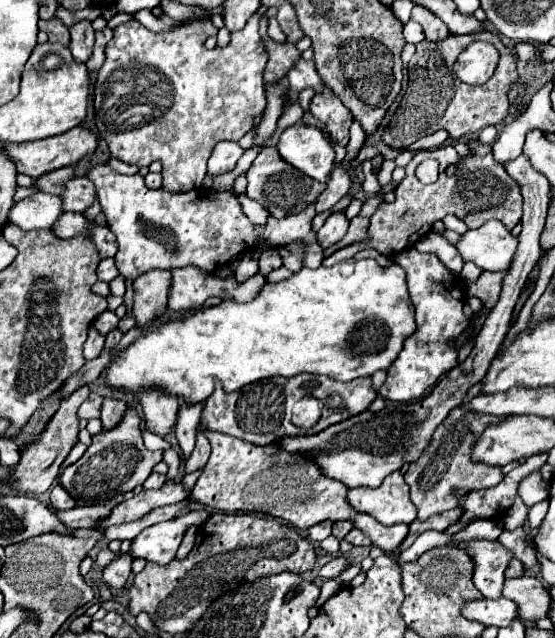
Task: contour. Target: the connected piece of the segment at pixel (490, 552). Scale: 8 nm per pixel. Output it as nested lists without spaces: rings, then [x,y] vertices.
[[[472,539],[472,541],[450,541],[450,545],[464,549],[474,561],[472,583],[486,599],[502,597],[504,585],[504,569],[514,557],[504,545],[498,541]]]

